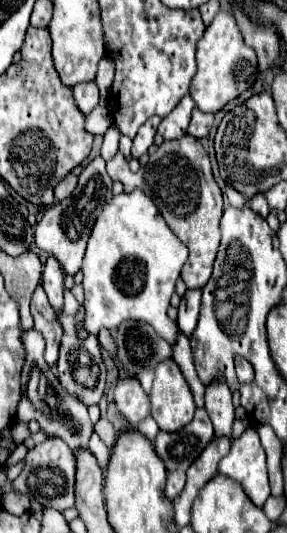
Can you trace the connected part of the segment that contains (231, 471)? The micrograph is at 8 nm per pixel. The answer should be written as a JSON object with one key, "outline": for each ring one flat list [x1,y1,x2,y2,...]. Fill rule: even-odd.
{"outline":[[250,424,242,432,242,436,232,442,232,448,228,456,224,456,224,460,220,462,218,470,224,476,240,482,252,502,262,508,262,504,270,496,270,484,266,470,266,452,260,444,260,436,254,424]]}

